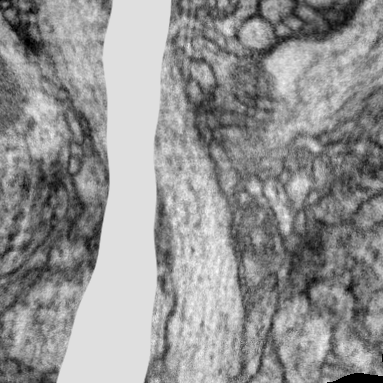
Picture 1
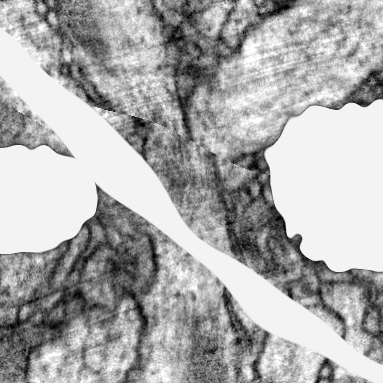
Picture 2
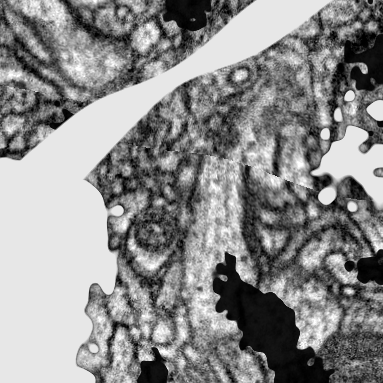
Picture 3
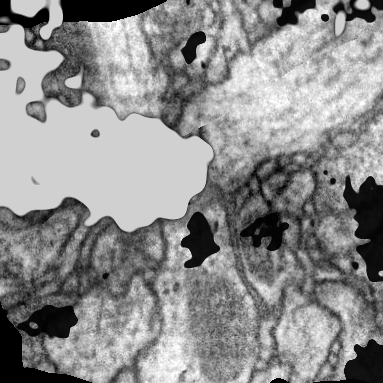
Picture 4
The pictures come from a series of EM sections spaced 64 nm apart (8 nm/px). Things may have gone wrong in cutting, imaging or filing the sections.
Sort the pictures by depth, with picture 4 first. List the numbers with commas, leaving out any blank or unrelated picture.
4, 2, 1, 3

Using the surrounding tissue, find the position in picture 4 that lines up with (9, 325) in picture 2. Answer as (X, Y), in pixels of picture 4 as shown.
(25, 293)

